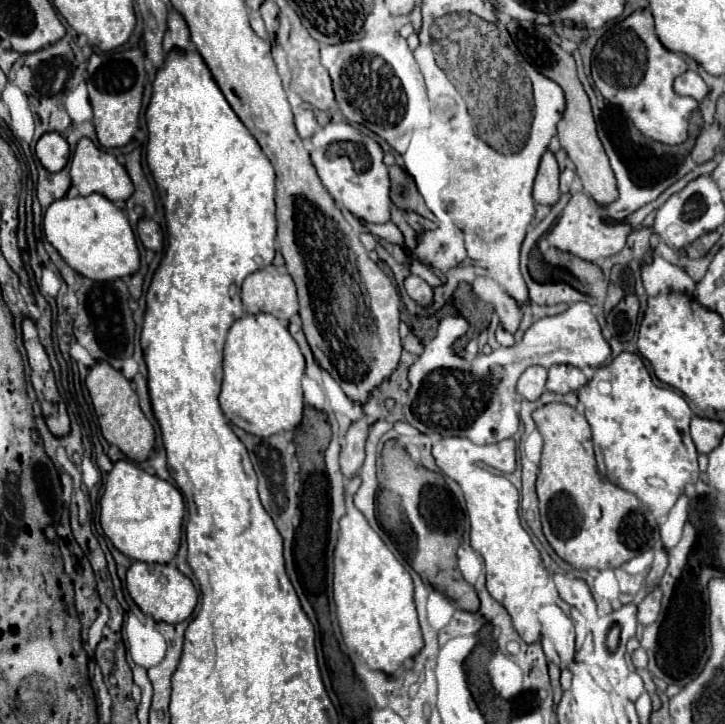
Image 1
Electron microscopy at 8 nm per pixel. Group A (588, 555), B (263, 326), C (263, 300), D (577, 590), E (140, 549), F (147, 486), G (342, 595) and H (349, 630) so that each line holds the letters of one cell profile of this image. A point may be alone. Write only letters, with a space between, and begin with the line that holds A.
A
B
C
D
E F
G H

